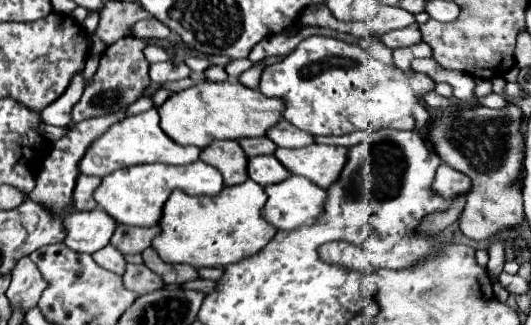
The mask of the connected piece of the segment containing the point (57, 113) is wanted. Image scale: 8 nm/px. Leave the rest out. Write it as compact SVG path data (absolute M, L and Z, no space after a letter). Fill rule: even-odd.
M78 71L78 75L72 77L72 83L70 83L70 87L66 89L66 93L64 93L62 97L58 97L58 101L50 103L50 105L42 111L42 121L56 127L66 127L66 125L70 125L70 109L72 109L72 105L82 97L84 85L86 85L86 83L84 83L84 77L82 77L82 71Z

